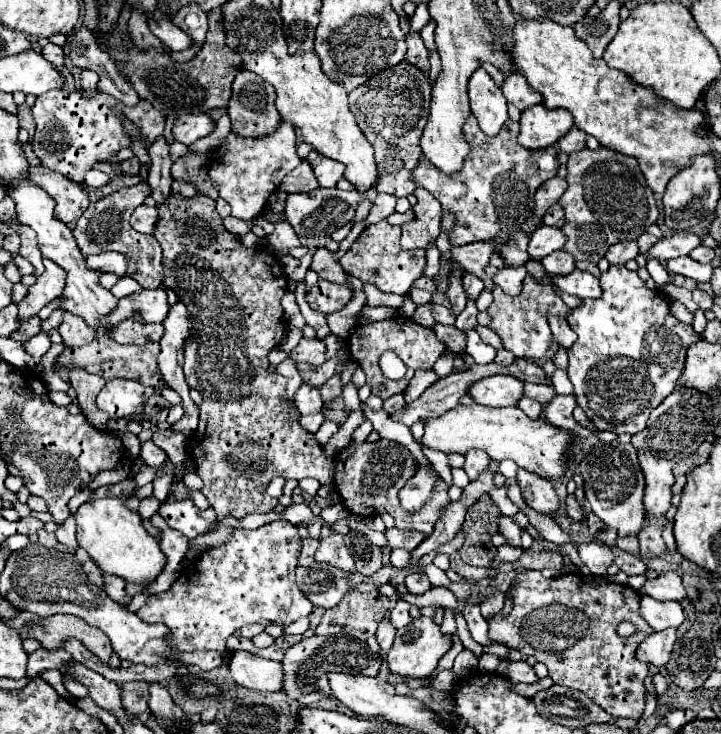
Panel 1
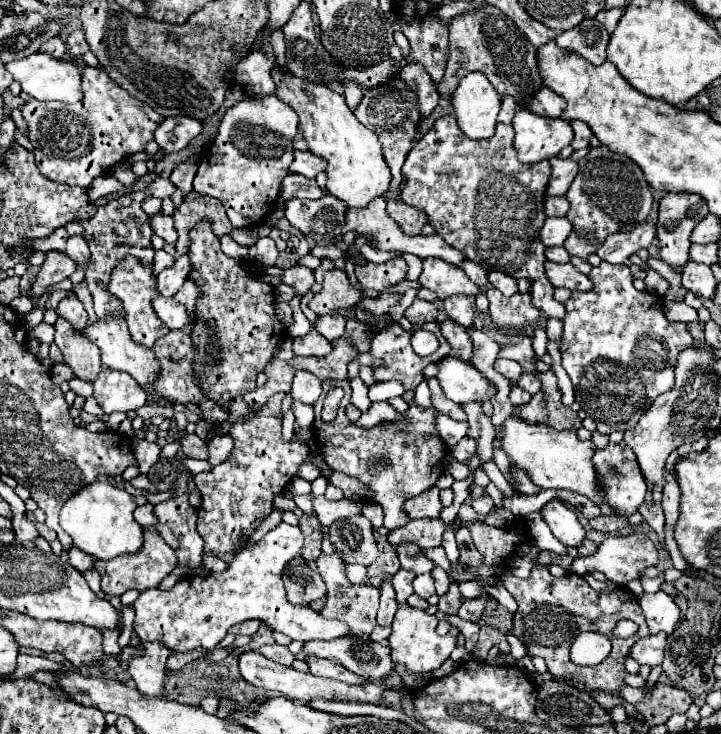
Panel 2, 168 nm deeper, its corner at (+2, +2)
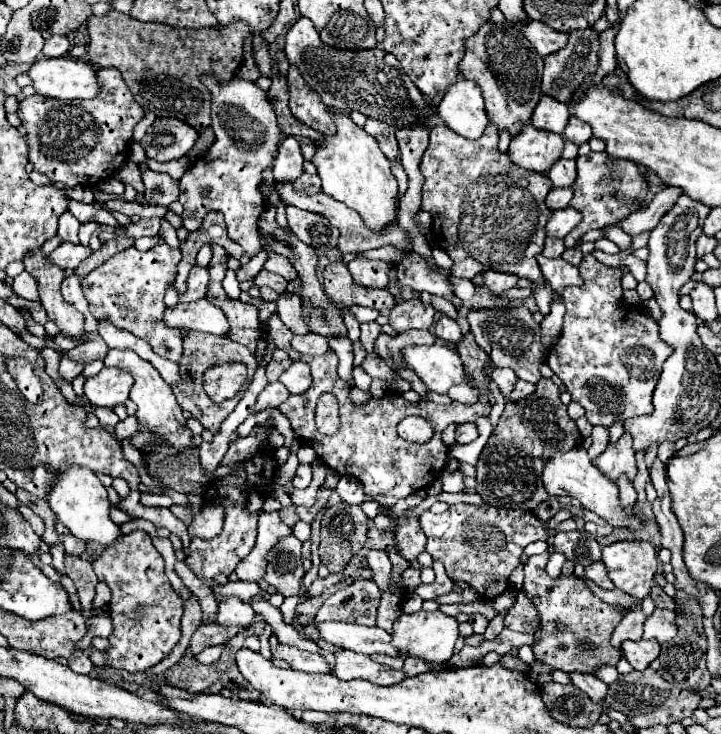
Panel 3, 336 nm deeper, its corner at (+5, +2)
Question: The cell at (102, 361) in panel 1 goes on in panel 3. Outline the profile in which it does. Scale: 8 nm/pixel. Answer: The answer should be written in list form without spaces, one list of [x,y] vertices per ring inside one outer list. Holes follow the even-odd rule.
[[[189,332],[185,338],[183,338],[183,358],[181,358],[181,382],[179,386],[173,386],[173,392],[175,392],[175,398],[179,400],[179,406],[187,412],[191,412],[203,428],[211,430],[213,434],[219,432],[223,420],[235,410],[235,406],[239,404],[244,390],[251,382],[253,374],[255,374],[255,368],[257,368],[257,360],[255,356],[241,344],[229,340],[229,338],[217,338],[217,336],[209,336],[209,334],[203,334],[203,332]],[[225,362],[241,362],[247,366],[247,372],[249,372],[249,378],[247,378],[246,385],[243,389],[233,396],[231,400],[225,400],[225,402],[211,402],[211,398],[205,394],[203,390],[203,374],[207,368],[215,366],[215,364],[225,364]]]

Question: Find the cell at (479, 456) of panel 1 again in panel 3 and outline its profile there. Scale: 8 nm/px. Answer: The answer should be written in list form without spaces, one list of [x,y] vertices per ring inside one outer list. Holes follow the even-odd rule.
[[[465,422],[457,426],[457,444],[469,444],[477,438],[477,426],[473,422]]]

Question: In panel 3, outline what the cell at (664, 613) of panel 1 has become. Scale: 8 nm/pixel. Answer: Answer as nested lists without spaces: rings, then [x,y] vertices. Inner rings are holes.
[[[655,610],[647,620],[643,628],[643,638],[651,640],[655,638],[659,644],[665,644],[667,640],[675,638],[677,624],[675,624],[675,612],[671,610]]]

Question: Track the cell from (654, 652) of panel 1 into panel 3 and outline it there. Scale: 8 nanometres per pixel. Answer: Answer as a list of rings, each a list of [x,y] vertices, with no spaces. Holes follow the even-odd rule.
[[[627,640],[621,644],[623,656],[633,666],[633,670],[645,670],[657,656],[659,656],[659,644],[657,640]]]

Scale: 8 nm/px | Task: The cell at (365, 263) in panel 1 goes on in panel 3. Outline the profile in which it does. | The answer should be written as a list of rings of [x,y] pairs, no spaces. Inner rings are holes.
[[[357,256],[347,264],[355,284],[365,288],[387,288],[389,284],[389,266],[383,260],[369,260],[365,256]]]

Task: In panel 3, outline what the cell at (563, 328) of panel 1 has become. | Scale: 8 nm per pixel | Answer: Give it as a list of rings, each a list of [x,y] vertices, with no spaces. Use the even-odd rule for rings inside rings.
[[[437,124],[429,136],[429,148],[421,160],[421,172],[425,176],[423,184],[423,210],[433,216],[433,240],[435,244],[449,254],[453,260],[451,272],[459,278],[473,278],[483,270],[513,272],[519,278],[529,278],[535,284],[545,282],[535,260],[543,252],[545,242],[545,224],[551,218],[553,210],[545,206],[545,196],[551,190],[551,180],[545,174],[529,172],[521,166],[515,166],[509,160],[509,154],[499,152],[497,148],[499,132],[489,124],[481,138],[467,140],[455,134],[445,124]]]

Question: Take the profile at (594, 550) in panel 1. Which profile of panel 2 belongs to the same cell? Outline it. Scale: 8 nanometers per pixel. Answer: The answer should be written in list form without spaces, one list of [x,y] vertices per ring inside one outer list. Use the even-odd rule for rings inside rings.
[[[630,534],[630,536],[608,536],[594,554],[590,556],[578,556],[570,564],[568,572],[574,572],[578,576],[586,576],[592,572],[602,572],[606,578],[618,586],[626,586],[632,578],[640,578],[642,570],[648,566],[654,566],[658,560],[658,550],[652,544],[652,540],[646,534]]]

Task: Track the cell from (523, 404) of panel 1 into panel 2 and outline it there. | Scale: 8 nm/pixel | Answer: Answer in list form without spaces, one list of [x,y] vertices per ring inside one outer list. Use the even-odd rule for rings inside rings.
[[[512,386],[512,392],[510,392],[510,400],[512,400],[512,404],[516,404],[516,406],[524,406],[524,404],[528,404],[530,402],[530,394],[526,392],[526,390],[522,390],[520,386]]]

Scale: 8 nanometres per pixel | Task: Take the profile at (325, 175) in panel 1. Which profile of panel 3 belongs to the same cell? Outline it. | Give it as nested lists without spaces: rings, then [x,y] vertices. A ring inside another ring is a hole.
[[[287,136],[279,144],[279,154],[273,162],[275,180],[297,180],[303,174],[303,154],[301,144],[295,136]]]

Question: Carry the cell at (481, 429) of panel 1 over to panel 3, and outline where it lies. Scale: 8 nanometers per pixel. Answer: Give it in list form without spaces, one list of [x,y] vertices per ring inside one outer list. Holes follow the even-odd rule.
[[[573,448],[569,452],[557,452],[547,464],[543,472],[543,484],[551,496],[571,496],[577,498],[585,510],[595,512],[599,518],[603,518],[613,528],[629,528],[629,530],[641,530],[641,520],[637,516],[627,514],[619,504],[619,488],[615,482],[611,482],[597,466],[591,464],[587,458],[585,448]]]

